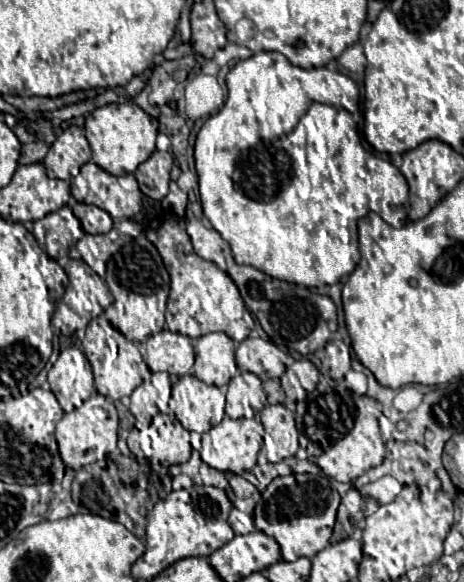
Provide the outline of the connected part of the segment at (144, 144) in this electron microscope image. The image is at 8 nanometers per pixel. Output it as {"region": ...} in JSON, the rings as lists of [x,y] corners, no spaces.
{"region":[[[107,104],[93,110],[85,120],[85,136],[93,150],[93,162],[107,170],[113,176],[131,174],[137,170],[149,154],[155,152],[155,136],[157,136],[157,120],[143,112],[137,104]]]}

